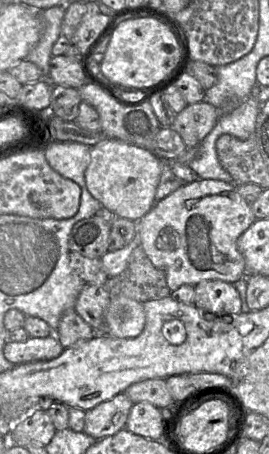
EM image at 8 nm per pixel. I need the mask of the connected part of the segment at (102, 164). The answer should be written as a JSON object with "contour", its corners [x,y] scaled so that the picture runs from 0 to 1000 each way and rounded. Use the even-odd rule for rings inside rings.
{"contour":[[[387,302],[383,306],[368,308],[357,317],[349,317],[342,324],[338,324],[338,355],[335,355],[335,361],[327,363],[320,377],[316,377],[316,399],[320,399],[320,410],[331,419],[331,423],[346,430],[346,434],[353,438],[361,438],[383,460],[394,463],[394,467],[401,467],[405,471],[413,471],[416,476],[424,478],[454,478],[454,480],[472,480],[472,482],[483,482],[491,487],[517,487],[535,474],[543,474],[561,460],[565,456],[580,449],[584,441],[580,441],[580,419],[584,419],[584,412],[591,407],[591,399],[595,399],[595,388],[599,388],[599,381],[602,381],[602,374],[606,374],[606,357],[613,355],[647,355],[647,352],[599,352],[591,350],[580,341],[572,341],[565,335],[558,335],[554,330],[546,328],[535,328],[535,326],[524,326],[494,315],[476,315],[476,313],[461,313],[461,311],[450,311],[450,308],[439,308],[439,306],[428,306],[428,304],[409,304],[409,302]]]}

